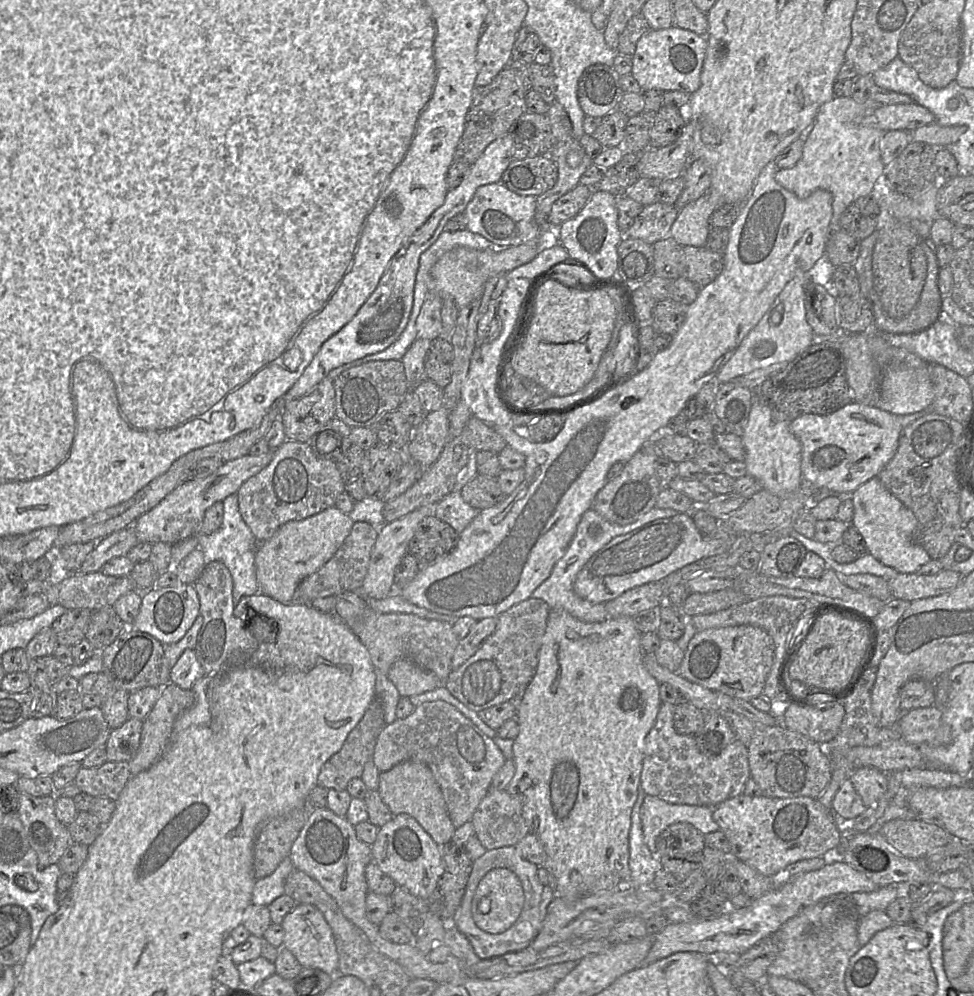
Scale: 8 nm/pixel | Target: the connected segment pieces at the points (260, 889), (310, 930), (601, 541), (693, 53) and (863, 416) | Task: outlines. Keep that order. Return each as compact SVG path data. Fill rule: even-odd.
M290 857L285 858L270 875L257 879L252 892L252 904L269 906L275 899L285 894L285 880L295 869Z
M296 904L282 920L283 947L289 950L303 968L319 969L335 975L338 969L338 953L332 930L323 913L310 904Z
M593 508L588 509L581 517L576 533L570 542L565 554L554 565L550 576L542 582L532 593L532 598L541 599L547 603L551 610L565 610L575 618L589 623L603 622L609 619L605 603L592 603L578 596L573 589L575 579L588 560L601 550L613 538L627 534L651 521L668 518L677 515L678 512L672 509L652 508L636 522L626 525L619 525L609 522L598 514Z
M676 25L666 29L650 29L637 41L631 75L642 91L681 91L692 94L701 84L700 75L707 46L706 37Z
M851 401L831 414L804 414L790 421L790 430L802 445L803 481L813 489L828 489L839 496L850 496L860 485L877 476L894 456L903 430L899 416L903 415L895 415L877 406Z

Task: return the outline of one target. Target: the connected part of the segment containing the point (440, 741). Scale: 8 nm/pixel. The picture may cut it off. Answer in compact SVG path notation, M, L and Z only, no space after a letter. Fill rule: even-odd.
M425 702L403 719L387 724L380 732L372 759L379 772L403 761L424 763L433 773L455 828L469 822L487 794L495 774L506 761L494 741L451 704Z

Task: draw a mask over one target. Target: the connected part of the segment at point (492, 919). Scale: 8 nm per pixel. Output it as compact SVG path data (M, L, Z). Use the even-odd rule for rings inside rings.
M507 868L489 871L479 882L472 899L471 912L475 924L483 931L500 934L508 930L524 907L524 891L517 875Z

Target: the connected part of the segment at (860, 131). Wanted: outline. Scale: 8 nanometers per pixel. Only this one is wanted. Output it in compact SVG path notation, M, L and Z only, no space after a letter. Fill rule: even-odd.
M836 96L822 104L813 124L803 137L804 146L799 161L792 168L779 169L775 174L775 180L800 199L808 197L818 189L829 191L833 197L831 230L836 229L841 214L852 202L880 191L886 170L881 160L881 140L884 132L870 125L863 125L863 118L873 106L861 105L852 97Z

